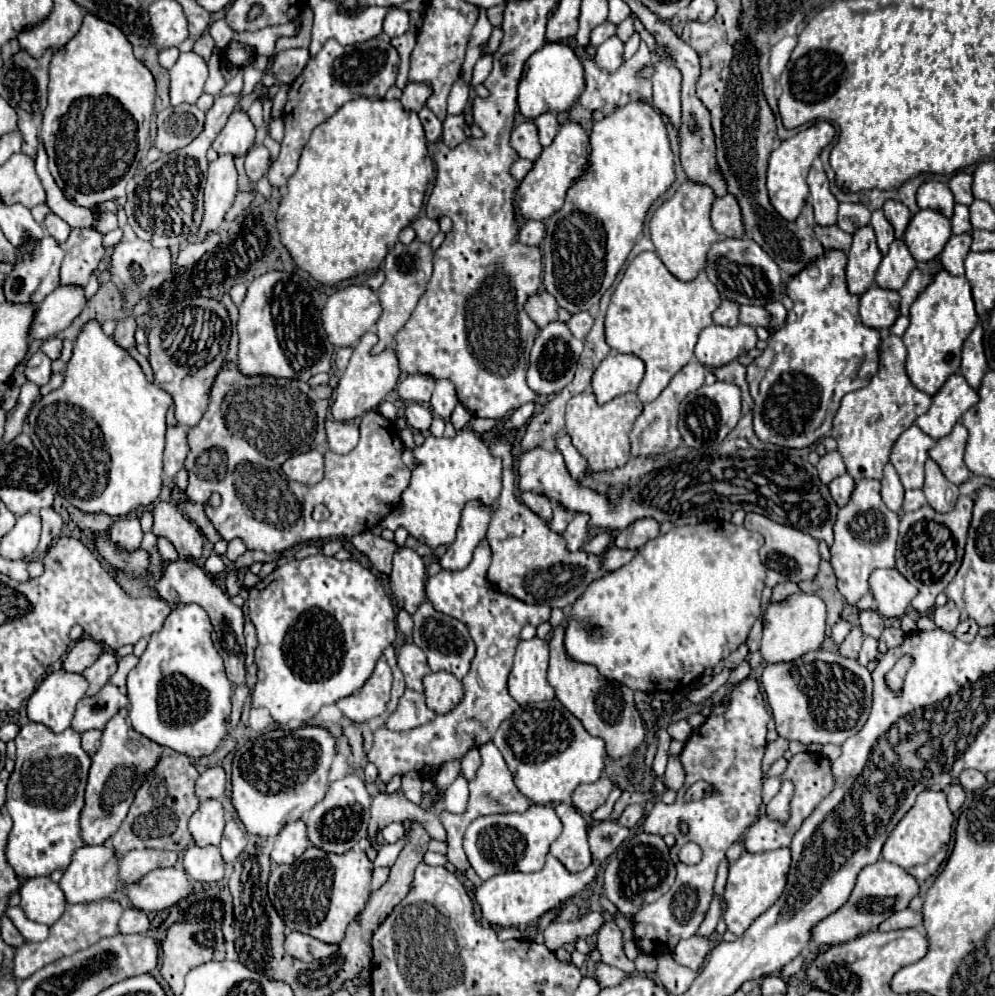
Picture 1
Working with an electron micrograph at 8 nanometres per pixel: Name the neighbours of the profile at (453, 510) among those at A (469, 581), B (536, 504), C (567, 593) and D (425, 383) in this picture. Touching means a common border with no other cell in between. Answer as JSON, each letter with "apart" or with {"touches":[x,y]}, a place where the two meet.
{"A":"apart","B":"apart","C":{"touches":[501,472]},"D":"apart"}

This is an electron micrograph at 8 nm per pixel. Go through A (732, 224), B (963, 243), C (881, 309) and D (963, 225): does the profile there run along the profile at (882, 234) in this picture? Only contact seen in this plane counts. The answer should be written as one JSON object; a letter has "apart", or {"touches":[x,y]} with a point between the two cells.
{"A":"apart","B":"apart","C":"apart","D":"apart"}

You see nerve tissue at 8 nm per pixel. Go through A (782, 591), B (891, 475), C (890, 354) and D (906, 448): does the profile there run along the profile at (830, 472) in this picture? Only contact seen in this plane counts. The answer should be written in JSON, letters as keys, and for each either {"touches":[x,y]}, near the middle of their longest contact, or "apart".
{"A":"apart","B":"apart","C":{"touches":[842,460]},"D":"apart"}

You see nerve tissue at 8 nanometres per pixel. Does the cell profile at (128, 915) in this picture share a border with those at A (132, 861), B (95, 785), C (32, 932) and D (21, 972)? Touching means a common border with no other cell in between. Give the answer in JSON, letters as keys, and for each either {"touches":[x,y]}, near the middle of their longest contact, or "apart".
{"A":"apart","B":"apart","C":"apart","D":{"touches":[118,921]}}

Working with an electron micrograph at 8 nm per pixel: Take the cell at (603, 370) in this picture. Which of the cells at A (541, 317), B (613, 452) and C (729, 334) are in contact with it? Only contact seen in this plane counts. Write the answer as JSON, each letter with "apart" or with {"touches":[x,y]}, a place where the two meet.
{"A":"apart","B":{"touches":[611,398]},"C":"apart"}

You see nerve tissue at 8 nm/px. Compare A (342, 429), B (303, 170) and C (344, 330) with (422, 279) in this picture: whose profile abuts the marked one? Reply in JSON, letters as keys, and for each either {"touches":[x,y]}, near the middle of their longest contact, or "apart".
{"A":"apart","B":{"touches":[387,254]},"C":{"touches":[381,309]}}

